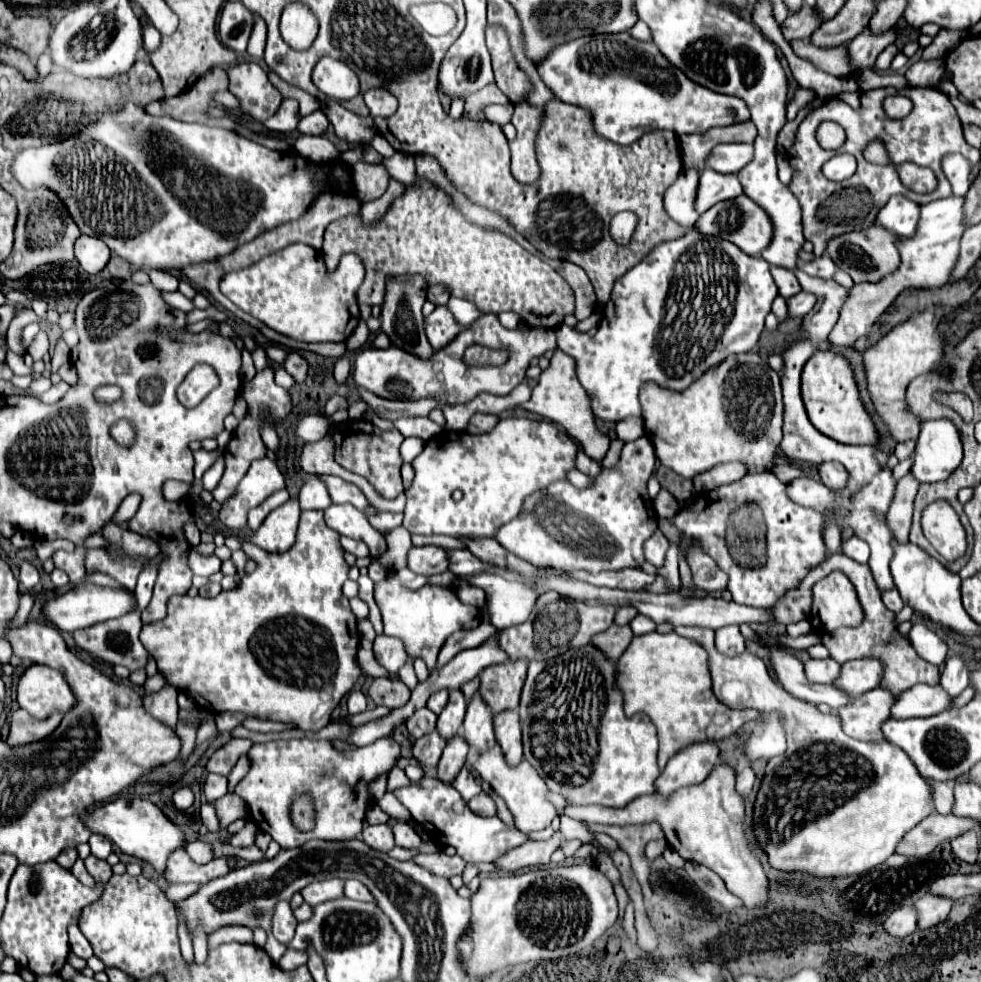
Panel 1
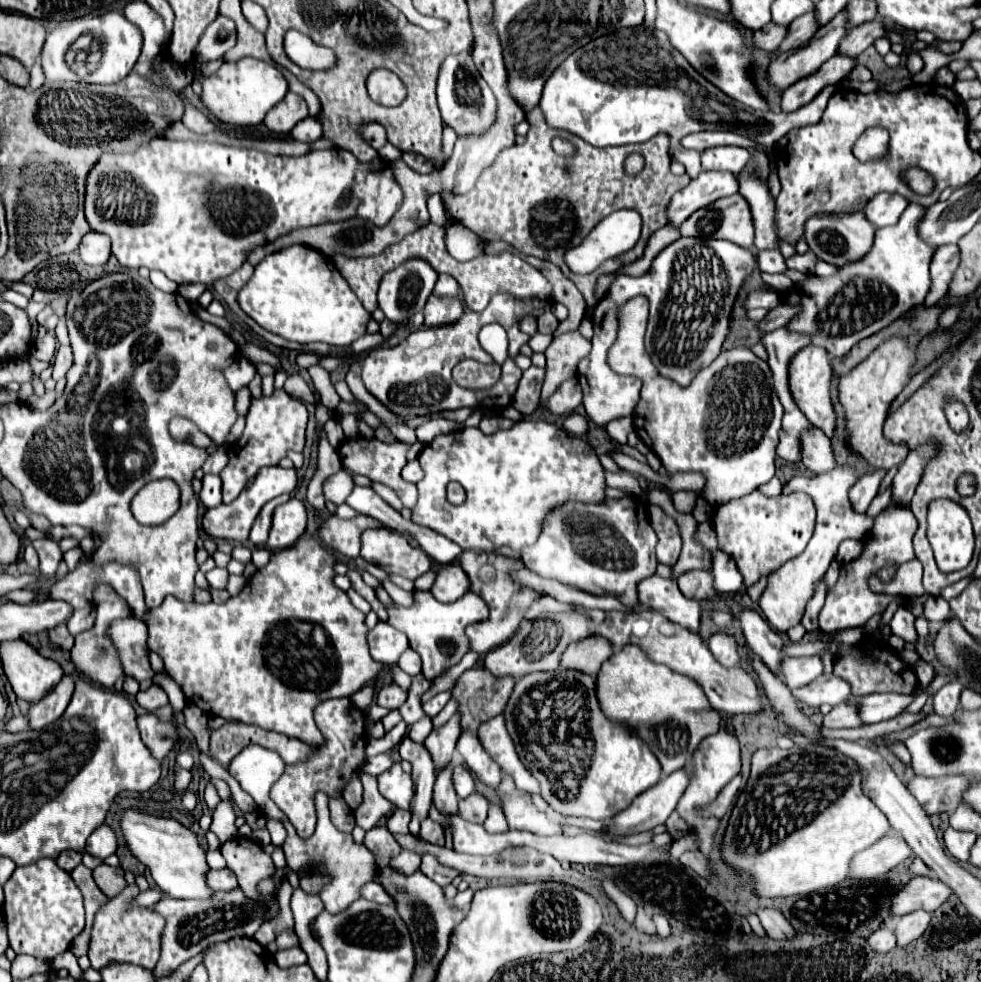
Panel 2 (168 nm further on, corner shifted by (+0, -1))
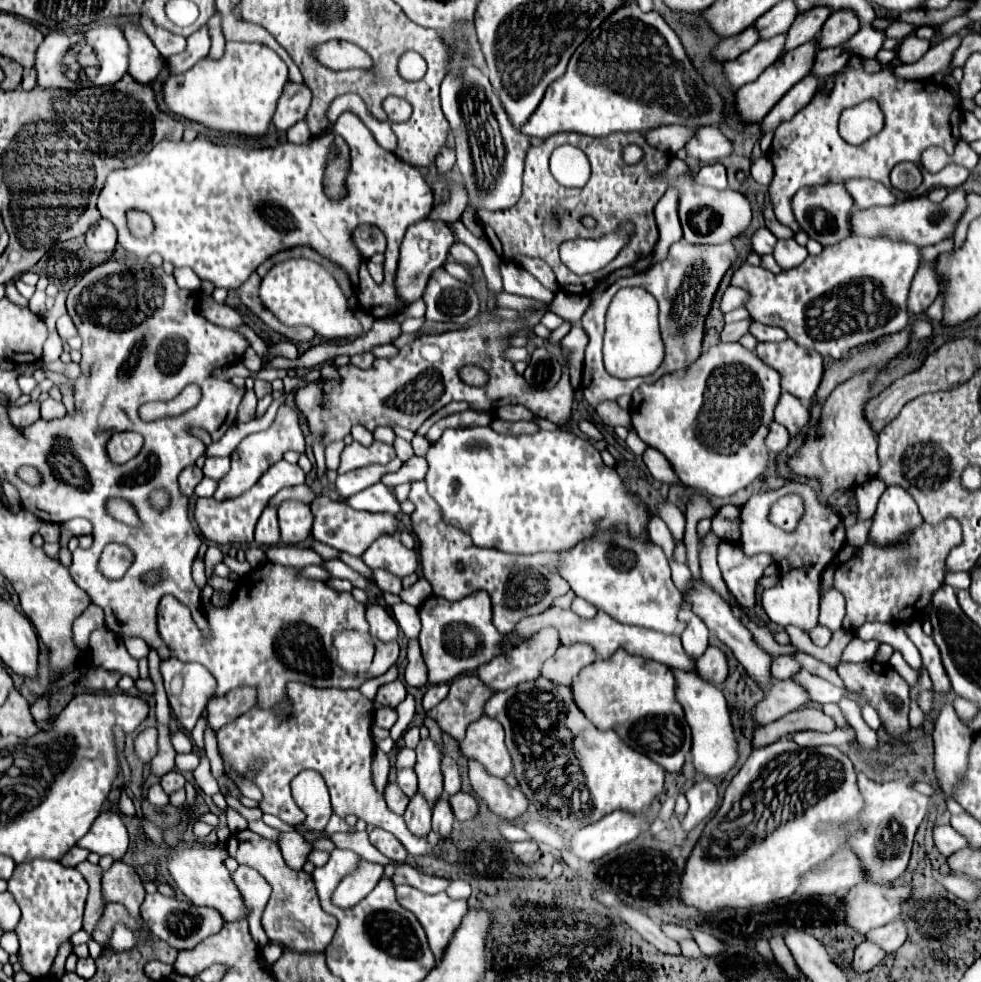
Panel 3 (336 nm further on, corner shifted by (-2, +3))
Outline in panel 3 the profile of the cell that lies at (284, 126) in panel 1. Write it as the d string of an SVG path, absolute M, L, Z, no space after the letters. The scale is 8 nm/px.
M287 82L273 116L273 124L277 126L277 130L289 130L293 124L303 120L309 104L311 104L311 90L305 84Z

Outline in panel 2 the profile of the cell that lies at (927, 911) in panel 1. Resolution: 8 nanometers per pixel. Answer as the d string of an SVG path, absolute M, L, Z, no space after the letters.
M915 910L913 914L905 914L899 918L895 932L897 932L897 944L899 946L907 946L909 942L917 940L929 926L931 922L931 912L925 910Z

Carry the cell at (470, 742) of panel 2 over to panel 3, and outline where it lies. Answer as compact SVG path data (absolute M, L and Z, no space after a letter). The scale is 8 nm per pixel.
M469 762L469 780L475 794L487 804L487 808L497 814L501 820L515 822L527 812L527 798L519 788L511 788L505 780L487 774L487 770L477 764Z

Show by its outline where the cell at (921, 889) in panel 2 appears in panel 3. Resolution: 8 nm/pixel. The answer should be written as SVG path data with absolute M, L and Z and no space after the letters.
M861 882L847 890L845 896L837 896L845 910L843 922L859 934L867 934L901 914L901 904L907 900L909 886L871 884Z

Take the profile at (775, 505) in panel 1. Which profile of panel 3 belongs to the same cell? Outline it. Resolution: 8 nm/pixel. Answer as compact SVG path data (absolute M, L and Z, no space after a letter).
M795 494L783 496L773 508L771 508L771 522L783 530L795 530L795 524L799 522L803 514L803 500Z

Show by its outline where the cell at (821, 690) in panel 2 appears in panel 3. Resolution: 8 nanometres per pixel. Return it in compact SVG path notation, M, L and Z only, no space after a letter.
M791 680L775 682L769 688L769 692L765 694L765 698L755 706L753 724L765 726L769 722L775 722L775 720L783 718L785 714L809 704L809 700L811 698L807 698L807 692L803 692L803 688L799 684L795 684Z

